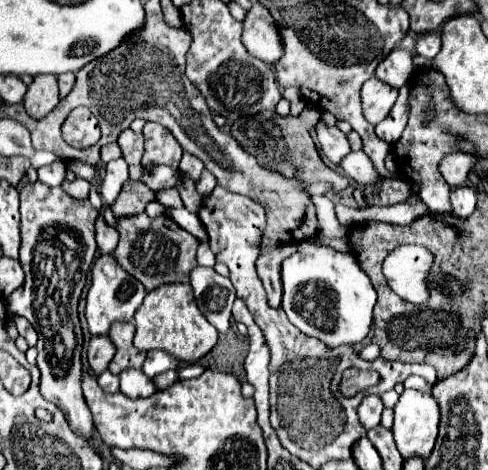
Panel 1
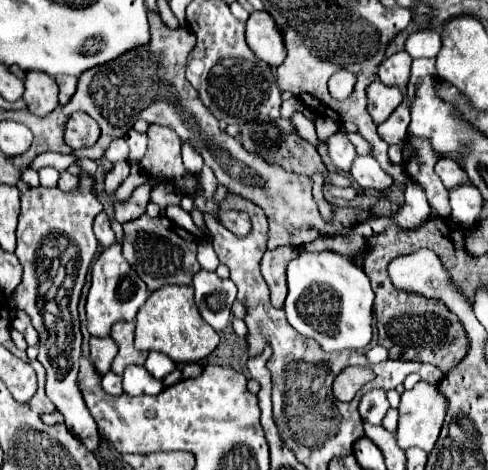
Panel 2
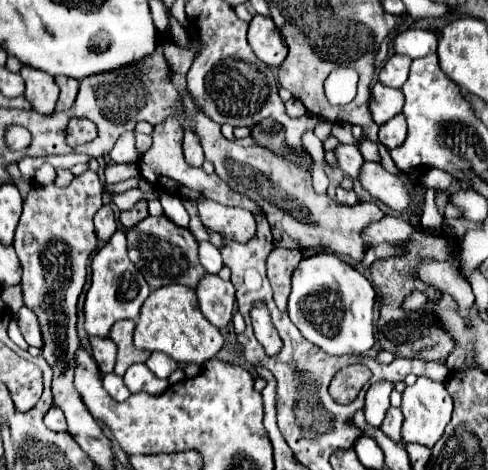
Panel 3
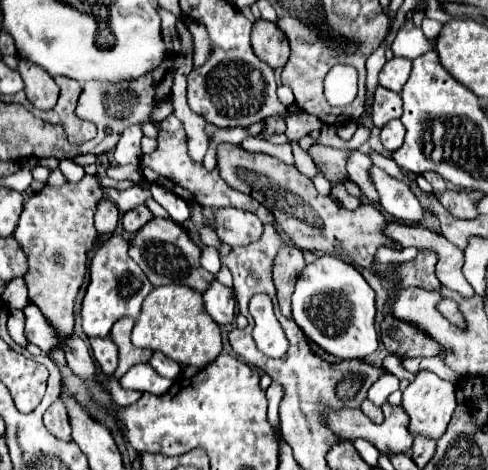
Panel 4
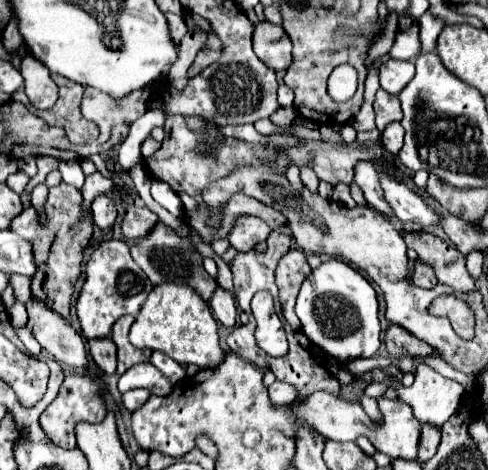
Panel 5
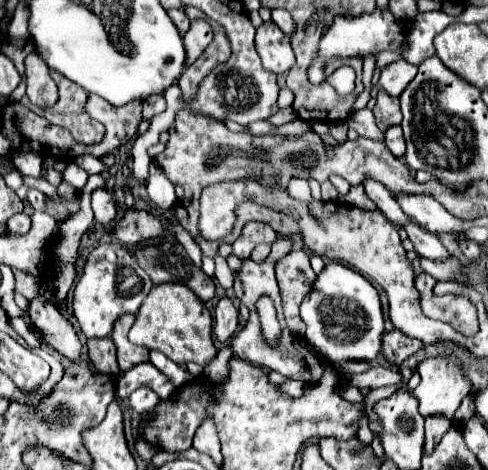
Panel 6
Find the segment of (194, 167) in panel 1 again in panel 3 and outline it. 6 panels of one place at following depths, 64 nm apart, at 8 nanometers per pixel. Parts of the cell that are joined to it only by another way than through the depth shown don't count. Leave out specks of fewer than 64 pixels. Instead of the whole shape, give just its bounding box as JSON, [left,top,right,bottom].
[184,130,204,166]

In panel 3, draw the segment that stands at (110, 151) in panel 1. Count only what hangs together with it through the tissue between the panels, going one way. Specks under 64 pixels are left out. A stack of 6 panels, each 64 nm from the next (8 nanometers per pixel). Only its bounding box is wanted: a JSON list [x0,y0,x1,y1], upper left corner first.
[112,132,138,164]

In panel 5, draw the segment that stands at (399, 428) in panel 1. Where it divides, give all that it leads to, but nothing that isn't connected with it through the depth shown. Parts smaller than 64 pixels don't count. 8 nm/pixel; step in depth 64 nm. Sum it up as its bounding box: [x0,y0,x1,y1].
[363,364,466,426]

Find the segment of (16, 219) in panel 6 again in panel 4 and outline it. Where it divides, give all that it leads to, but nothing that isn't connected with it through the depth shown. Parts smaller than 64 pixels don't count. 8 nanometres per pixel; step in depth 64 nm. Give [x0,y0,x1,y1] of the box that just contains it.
[14,176,151,336]

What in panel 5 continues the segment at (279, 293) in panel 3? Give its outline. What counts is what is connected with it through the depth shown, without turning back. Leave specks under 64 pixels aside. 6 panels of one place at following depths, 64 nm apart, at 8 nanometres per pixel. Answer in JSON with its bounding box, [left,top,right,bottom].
[276,250,310,330]

